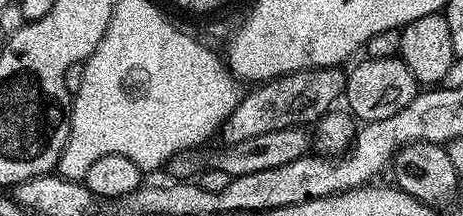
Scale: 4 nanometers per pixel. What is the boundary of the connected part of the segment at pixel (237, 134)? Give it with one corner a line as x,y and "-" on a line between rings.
322,66
316,70
298,70
292,74
284,74
269,82
256,85
254,88
240,97
237,108
223,121
221,138
224,143
246,140
251,136
258,136
265,132
273,132
274,129
289,129
291,127
306,127
307,122
318,123
325,114
336,104
335,101
344,97
347,88
347,74
342,69
333,66

